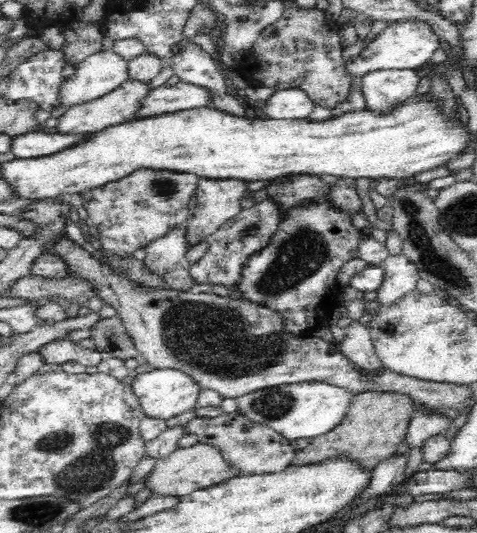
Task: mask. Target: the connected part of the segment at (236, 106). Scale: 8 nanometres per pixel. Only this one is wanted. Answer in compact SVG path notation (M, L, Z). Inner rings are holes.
M182 43L182 45L178 45L176 51L169 53L167 66L172 67L172 71L179 77L180 81L212 88L214 90L214 103L212 103L211 107L216 107L237 116L245 115L246 107L242 106L233 95L226 92L229 86L228 74L218 66L217 59L210 56L198 43Z

